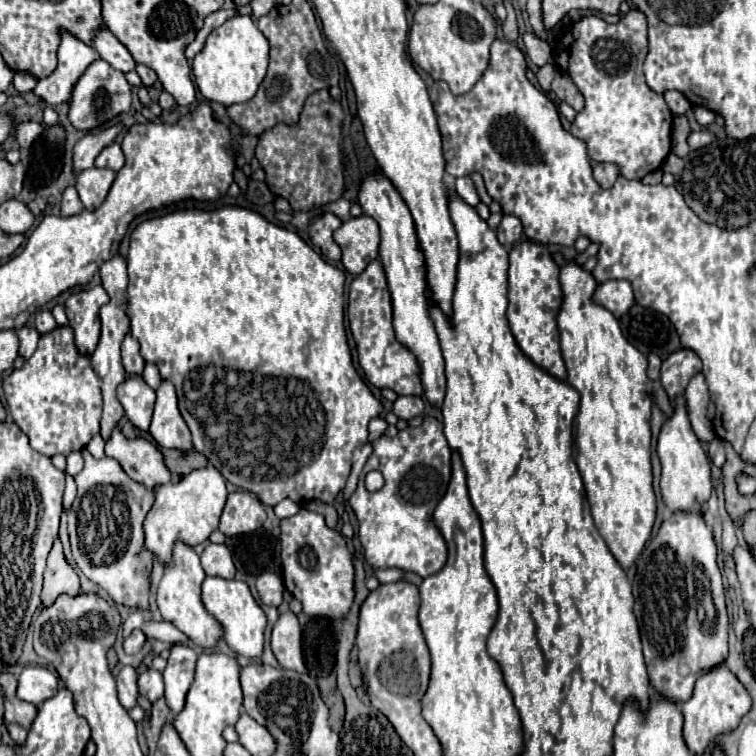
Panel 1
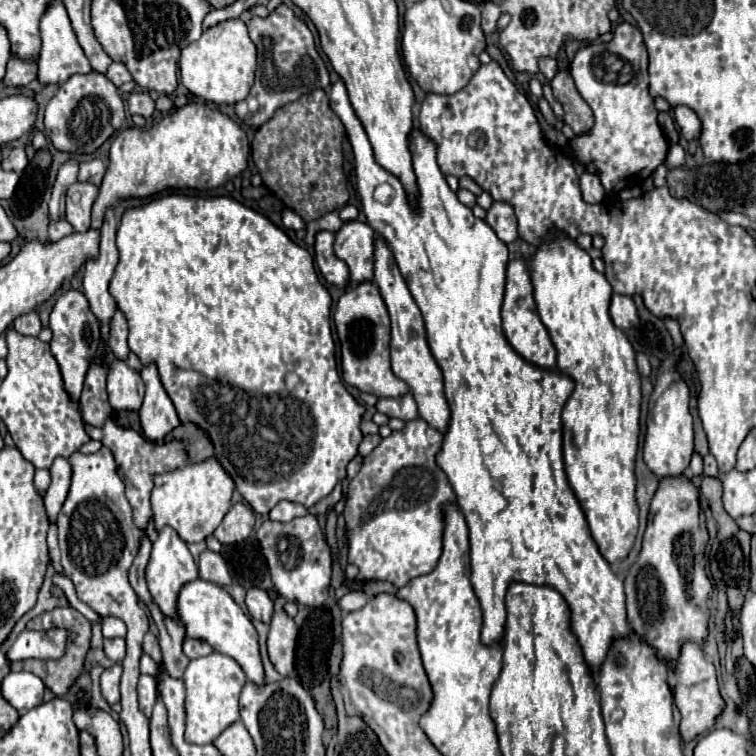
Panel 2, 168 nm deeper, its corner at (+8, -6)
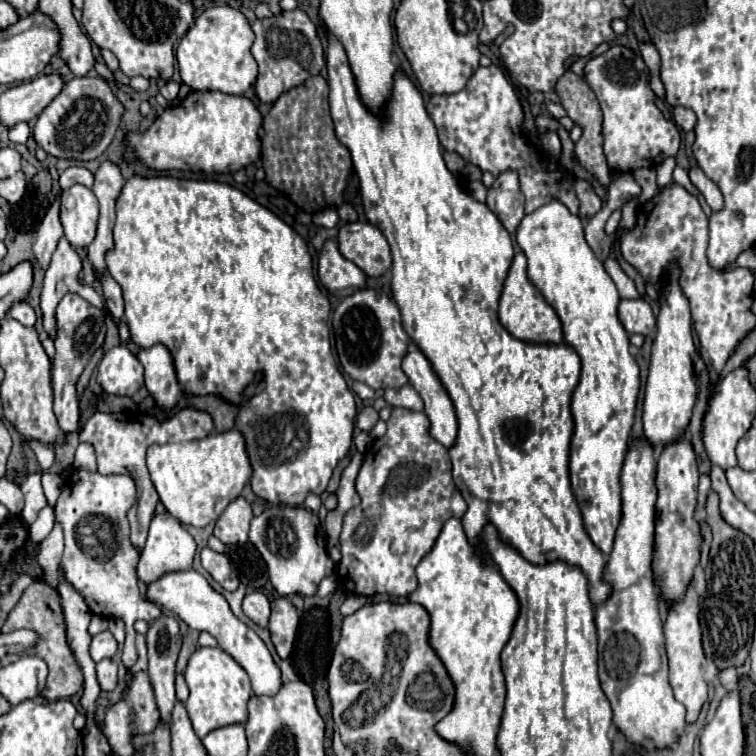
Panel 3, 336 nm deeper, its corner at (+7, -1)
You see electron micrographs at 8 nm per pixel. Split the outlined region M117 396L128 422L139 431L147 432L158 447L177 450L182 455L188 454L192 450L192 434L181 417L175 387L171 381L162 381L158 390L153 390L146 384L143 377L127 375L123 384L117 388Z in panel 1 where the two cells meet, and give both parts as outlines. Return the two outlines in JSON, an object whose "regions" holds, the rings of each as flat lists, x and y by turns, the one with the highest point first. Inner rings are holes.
{"regions":[[[127,375,117,388,117,396,128,422,139,431,147,432,152,422,156,390,149,387,143,377]],[[162,381,156,390,152,422,147,431,161,449,173,449,182,455,192,450,192,434,181,417,178,398,171,381]]]}

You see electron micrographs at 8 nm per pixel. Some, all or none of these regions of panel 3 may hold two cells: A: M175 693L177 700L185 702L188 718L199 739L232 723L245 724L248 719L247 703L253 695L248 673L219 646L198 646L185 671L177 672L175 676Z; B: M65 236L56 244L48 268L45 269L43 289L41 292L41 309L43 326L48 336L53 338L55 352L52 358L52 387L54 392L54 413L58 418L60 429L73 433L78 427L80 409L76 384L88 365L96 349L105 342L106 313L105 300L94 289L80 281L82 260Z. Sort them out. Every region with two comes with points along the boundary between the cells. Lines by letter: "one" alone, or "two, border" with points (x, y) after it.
A: two, border (184, 672), (183, 677), (188, 689), (185, 701)
B: two, border (105, 311), (93, 306), (78, 293), (68, 292), (54, 309), (54, 338)

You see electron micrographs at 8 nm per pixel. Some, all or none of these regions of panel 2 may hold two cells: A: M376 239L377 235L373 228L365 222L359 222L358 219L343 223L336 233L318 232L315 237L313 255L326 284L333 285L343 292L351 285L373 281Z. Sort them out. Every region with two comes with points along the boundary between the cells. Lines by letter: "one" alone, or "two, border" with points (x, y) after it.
A: two, border (334, 233), (333, 250), (348, 268), (349, 282), (351, 284)

